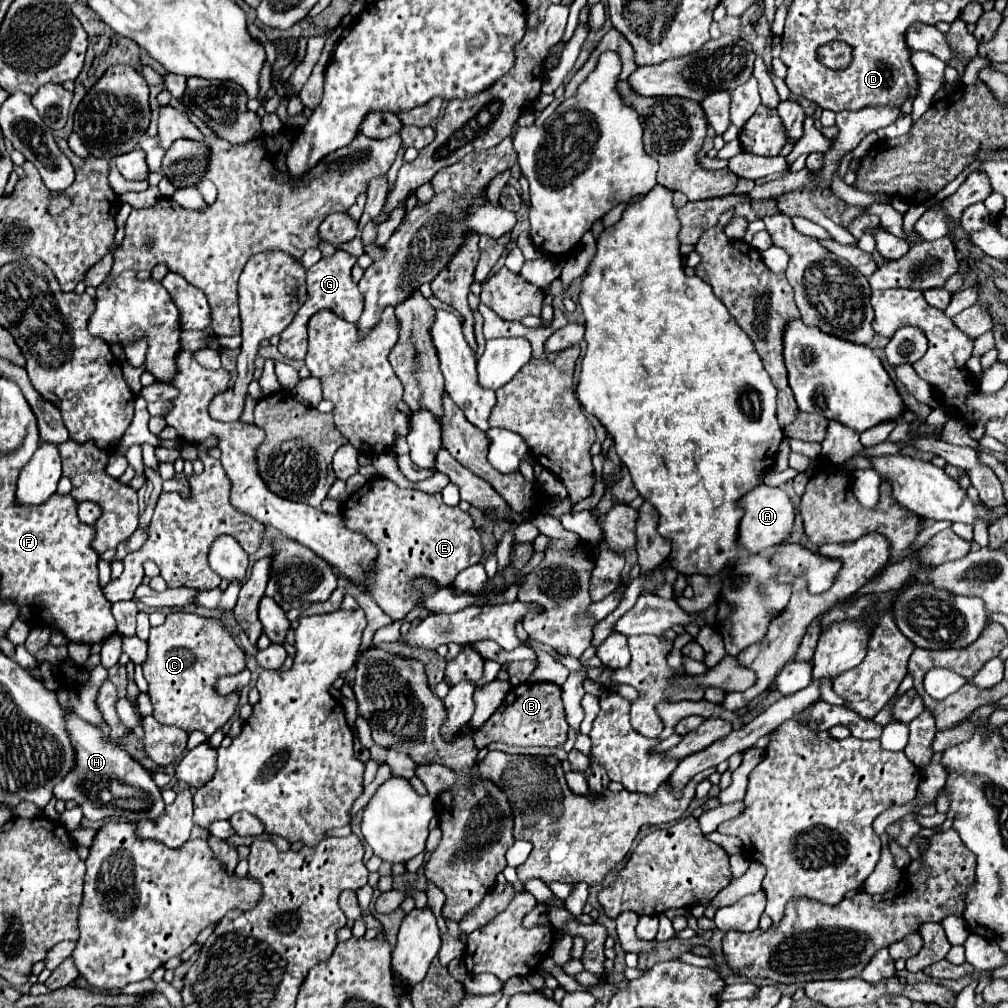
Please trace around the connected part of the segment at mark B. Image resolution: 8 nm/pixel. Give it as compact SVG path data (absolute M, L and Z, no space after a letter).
M530 683L512 687L506 695L506 701L496 709L496 713L472 733L476 747L482 749L492 741L524 747L560 747L568 739L568 723L562 705L562 691L554 683Z

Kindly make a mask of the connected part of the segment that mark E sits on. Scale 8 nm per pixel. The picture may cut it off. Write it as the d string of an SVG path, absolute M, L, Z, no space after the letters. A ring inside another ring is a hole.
M374 477L362 485L342 509L348 529L364 533L378 547L376 573L366 581L366 591L394 619L404 619L416 605L408 593L412 577L432 577L436 585L450 585L466 567L480 563L484 549L470 513L460 507L448 507L442 495L426 495L414 489L400 489L388 479ZM348 513L348 521L346 521Z

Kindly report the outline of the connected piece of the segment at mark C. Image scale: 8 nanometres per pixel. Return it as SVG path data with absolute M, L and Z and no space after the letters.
M168 613L164 625L150 629L148 661L142 665L150 685L148 695L154 705L154 719L162 725L204 731L208 737L220 729L236 711L238 695L220 697L214 691L216 679L236 675L246 669L246 657L234 643L230 629L216 619L204 619L194 613Z

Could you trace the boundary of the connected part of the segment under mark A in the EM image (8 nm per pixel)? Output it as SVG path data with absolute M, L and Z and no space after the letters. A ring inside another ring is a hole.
M762 483L756 489L752 489L748 495L744 495L740 505L746 509L746 513L740 523L738 541L752 553L774 549L776 545L784 543L794 529L794 505L792 499L780 487L768 487Z

